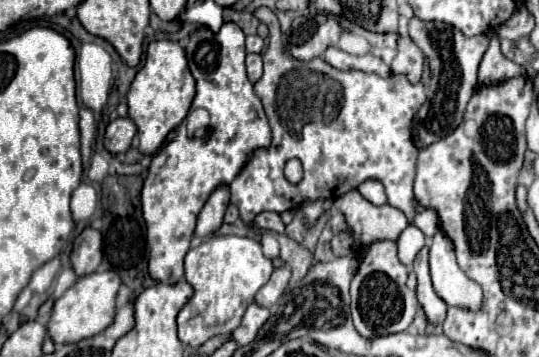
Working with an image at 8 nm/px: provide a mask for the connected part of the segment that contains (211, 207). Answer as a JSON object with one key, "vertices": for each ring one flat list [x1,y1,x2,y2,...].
{"vertices":[[221,185,221,187,217,187,213,191,209,201,201,209,199,219,197,219,195,235,201,237,201,239,213,235,221,227,221,223,223,223,223,215,225,215,227,205,229,205,229,187]]}

